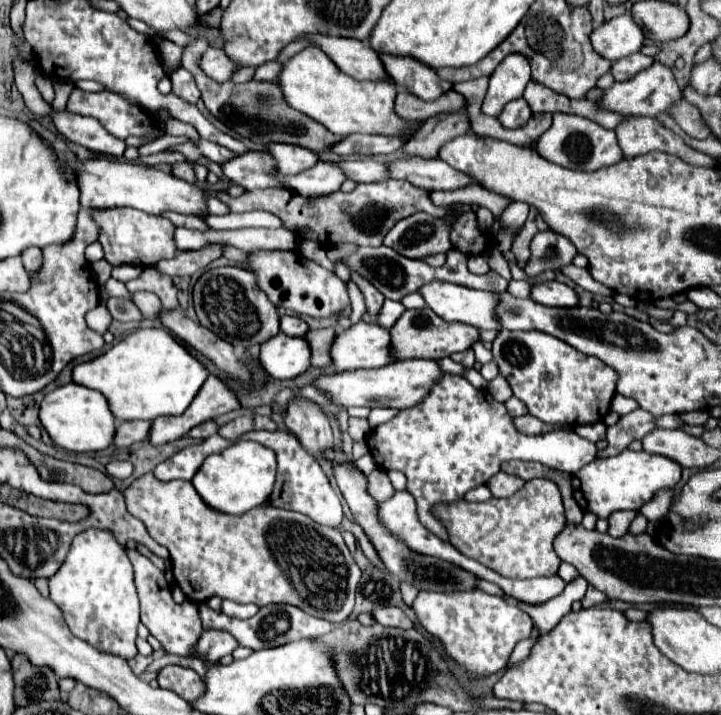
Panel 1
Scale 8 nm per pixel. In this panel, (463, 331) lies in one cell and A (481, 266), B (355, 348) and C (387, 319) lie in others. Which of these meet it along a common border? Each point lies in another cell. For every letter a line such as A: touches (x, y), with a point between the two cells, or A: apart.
A: apart
B: touches (390, 345)
C: touches (398, 319)

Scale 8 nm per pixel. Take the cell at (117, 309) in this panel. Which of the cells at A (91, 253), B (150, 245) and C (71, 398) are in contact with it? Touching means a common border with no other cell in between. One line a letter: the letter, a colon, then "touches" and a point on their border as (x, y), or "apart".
A: apart
B: apart
C: apart

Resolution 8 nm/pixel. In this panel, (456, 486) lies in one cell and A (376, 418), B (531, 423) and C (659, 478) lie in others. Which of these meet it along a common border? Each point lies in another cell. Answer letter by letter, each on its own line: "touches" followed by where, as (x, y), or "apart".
A: touches (386, 421)
B: touches (532, 434)
C: touches (583, 466)

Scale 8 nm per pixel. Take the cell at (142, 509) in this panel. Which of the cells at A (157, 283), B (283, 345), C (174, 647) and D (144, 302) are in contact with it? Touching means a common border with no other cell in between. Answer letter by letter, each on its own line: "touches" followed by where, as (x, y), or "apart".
A: apart
B: apart
C: touches (193, 601)
D: apart

